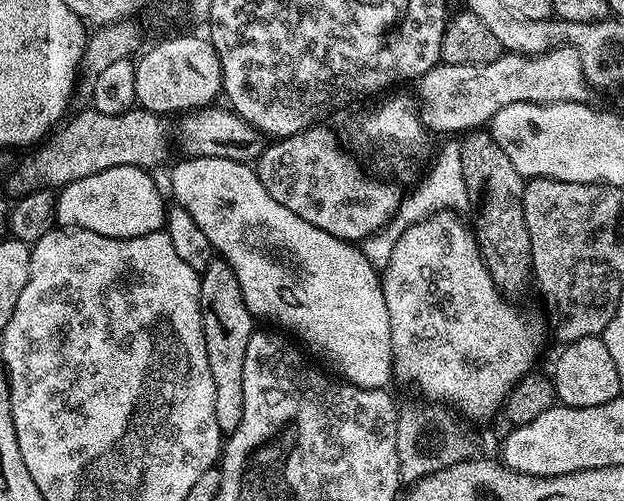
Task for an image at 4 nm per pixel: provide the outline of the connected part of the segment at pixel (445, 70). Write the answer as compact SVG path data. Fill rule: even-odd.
M570 46L550 48L539 56L522 56L519 52L504 51L493 62L484 64L437 63L418 77L421 119L428 129L435 132L459 132L466 134L472 130L490 125L491 120L505 106L513 102L530 104L560 104L573 102L582 104L593 92L588 84L579 51Z

